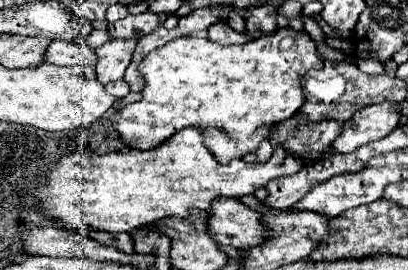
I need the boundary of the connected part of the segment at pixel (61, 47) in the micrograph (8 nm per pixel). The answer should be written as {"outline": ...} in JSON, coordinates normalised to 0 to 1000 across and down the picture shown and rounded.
{"outline":[[[125,152],[110,196],[110,233],[174,248],[174,241],[228,241],[228,181],[213,181],[194,159],[150,159]]]}

